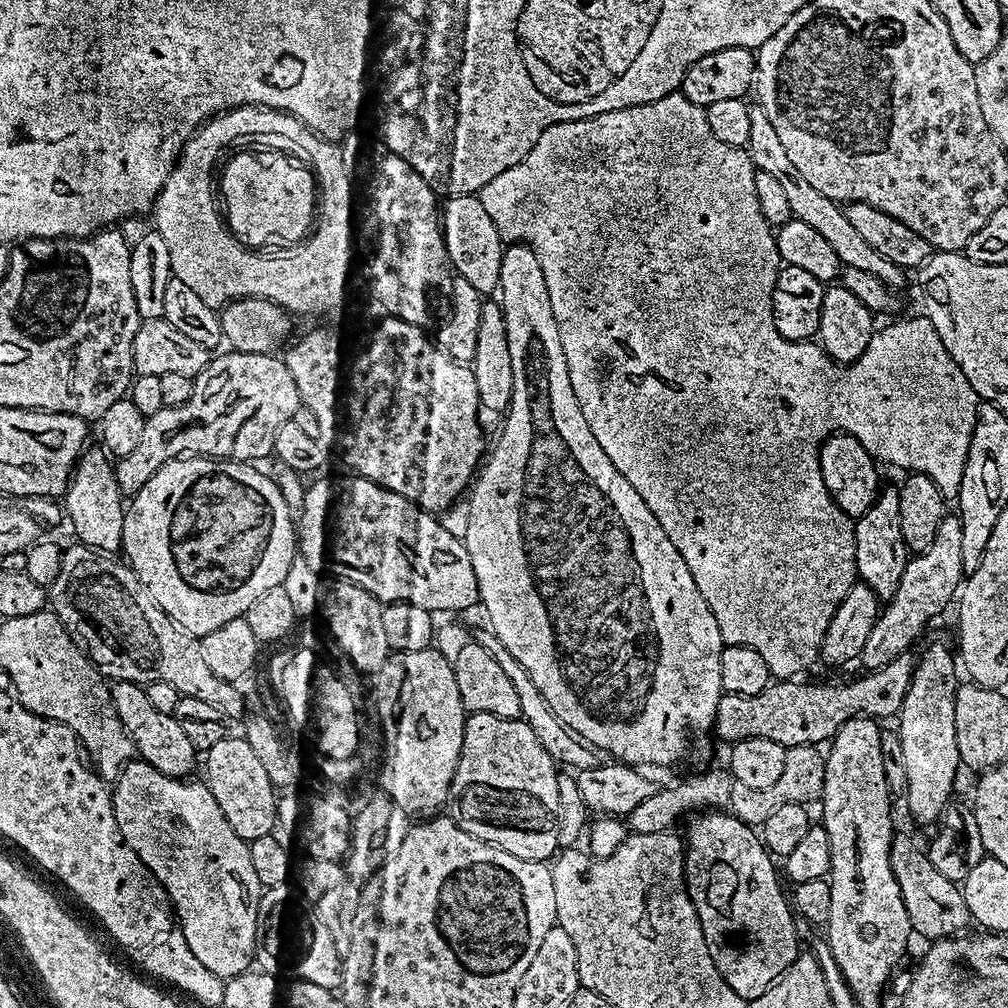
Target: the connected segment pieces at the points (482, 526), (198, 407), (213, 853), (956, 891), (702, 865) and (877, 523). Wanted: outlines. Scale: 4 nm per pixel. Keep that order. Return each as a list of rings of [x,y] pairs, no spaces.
[[[512,242],[505,247],[498,303],[506,318],[510,366],[514,366],[512,403],[503,417],[504,429],[501,430],[496,445],[493,448],[491,445],[471,485],[468,525],[462,531],[464,545],[478,578],[480,604],[488,611],[488,620],[492,623],[489,624],[490,630],[496,635],[498,642],[502,642],[502,646],[506,646],[506,650],[510,650],[510,654],[518,658],[522,670],[530,674],[534,686],[538,686],[552,713],[585,744],[592,745],[601,753],[609,752],[613,761],[633,766],[672,764],[683,756],[700,760],[712,748],[708,735],[713,735],[718,702],[722,695],[720,652],[726,645],[718,630],[718,622],[714,622],[714,614],[710,606],[706,606],[706,598],[702,598],[698,582],[694,582],[694,574],[690,574],[690,566],[686,566],[686,558],[682,558],[682,554],[678,554],[678,546],[674,546],[674,542],[666,538],[666,530],[662,530],[650,506],[642,502],[642,494],[638,494],[638,490],[634,490],[634,486],[630,486],[630,482],[626,482],[626,478],[618,474],[618,466],[610,462],[606,450],[602,450],[598,438],[594,438],[594,430],[590,430],[586,414],[582,414],[582,406],[570,382],[570,370],[566,366],[566,354],[562,350],[562,338],[558,322],[554,318],[552,295],[550,290],[546,290],[542,260],[532,245]]]
[[[221,351],[219,354],[216,354],[221,354],[221,356],[213,355],[209,359],[207,366],[194,377],[192,381],[192,393],[185,404],[166,404],[162,410],[158,410],[158,414],[147,416],[142,426],[142,438],[138,442],[138,446],[134,446],[134,450],[130,450],[130,454],[121,456],[115,461],[114,467],[116,477],[118,478],[118,486],[125,497],[131,498],[135,496],[138,490],[142,490],[142,486],[146,486],[146,482],[150,482],[150,478],[154,478],[154,474],[167,460],[175,460],[183,457],[185,454],[210,456],[226,460],[242,460],[245,462],[261,462],[260,460],[264,460],[267,456],[271,457],[273,455],[274,438],[278,438],[278,430],[282,430],[282,426],[286,426],[286,422],[290,422],[294,418],[296,411],[302,407],[300,395],[298,394],[298,382],[294,382],[294,374],[290,374],[290,370],[284,365],[283,359],[279,355],[269,354],[267,352],[227,351]]]
[[[133,758],[121,768],[120,775],[111,785],[114,818],[118,822],[118,830],[122,834],[122,838],[134,850],[134,854],[138,854],[138,858],[142,858],[142,862],[156,875],[158,882],[167,892],[168,899],[172,901],[175,919],[178,921],[178,930],[186,938],[186,946],[190,946],[194,958],[198,958],[198,962],[202,962],[202,966],[206,966],[206,970],[210,970],[210,974],[219,976],[221,980],[227,982],[232,977],[240,976],[253,967],[256,950],[256,907],[260,901],[262,889],[258,882],[258,874],[254,874],[254,866],[250,863],[249,841],[238,838],[238,834],[234,834],[234,829],[230,826],[230,822],[226,822],[226,814],[222,814],[207,783],[191,784],[192,782],[188,778],[162,774],[154,766],[147,764],[145,760]]]
[[[893,835],[890,866],[894,870],[898,890],[902,890],[902,902],[906,902],[906,914],[917,937],[925,936],[925,941],[935,942],[963,933],[967,929],[964,927],[970,924],[970,917],[961,885],[950,881],[942,874],[942,870],[936,868],[927,851],[916,845],[914,837]]]
[[[724,810],[701,811],[693,815],[687,824],[684,883],[688,885],[692,905],[700,919],[710,958],[714,958],[718,974],[722,974],[734,994],[738,994],[743,1000],[753,1000],[764,993],[792,965],[794,958],[801,951],[802,945],[796,941],[798,933],[793,905],[789,897],[787,900],[783,890],[776,885],[777,865],[776,868],[772,865],[773,857],[764,847],[753,825],[744,824],[738,817]]]
[[[881,487],[876,500],[866,510],[866,514],[855,517],[856,545],[856,575],[866,586],[874,590],[874,594],[882,602],[891,600],[898,590],[898,582],[902,578],[902,570],[908,568],[910,553],[902,538],[902,522],[898,518],[899,487]]]

